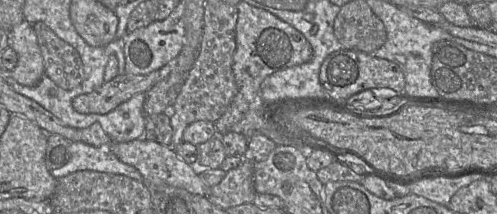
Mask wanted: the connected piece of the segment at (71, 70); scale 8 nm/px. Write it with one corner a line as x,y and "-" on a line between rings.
45,23
33,24
43,57
45,74
60,88
71,90
84,80
84,68
77,50
60,39

